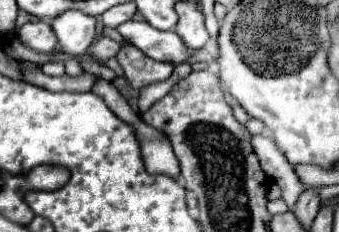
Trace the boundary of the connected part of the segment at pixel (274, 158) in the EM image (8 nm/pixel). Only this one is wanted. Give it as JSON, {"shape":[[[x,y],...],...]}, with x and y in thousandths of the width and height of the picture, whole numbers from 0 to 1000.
{"shape":[[[785,582],[743,591],[743,634],[749,634],[755,668],[767,677],[779,746],[791,746],[791,763],[802,780],[814,780],[820,806],[832,815],[832,858],[844,866],[850,901],[867,901],[873,849],[891,832],[891,797],[873,772],[873,754],[861,737],[861,711],[820,651],[814,616],[802,616],[802,599],[785,591]]]}

